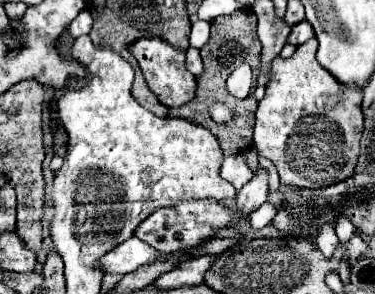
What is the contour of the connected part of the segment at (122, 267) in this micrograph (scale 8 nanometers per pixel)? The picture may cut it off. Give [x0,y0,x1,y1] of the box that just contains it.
[95,236,171,274]

